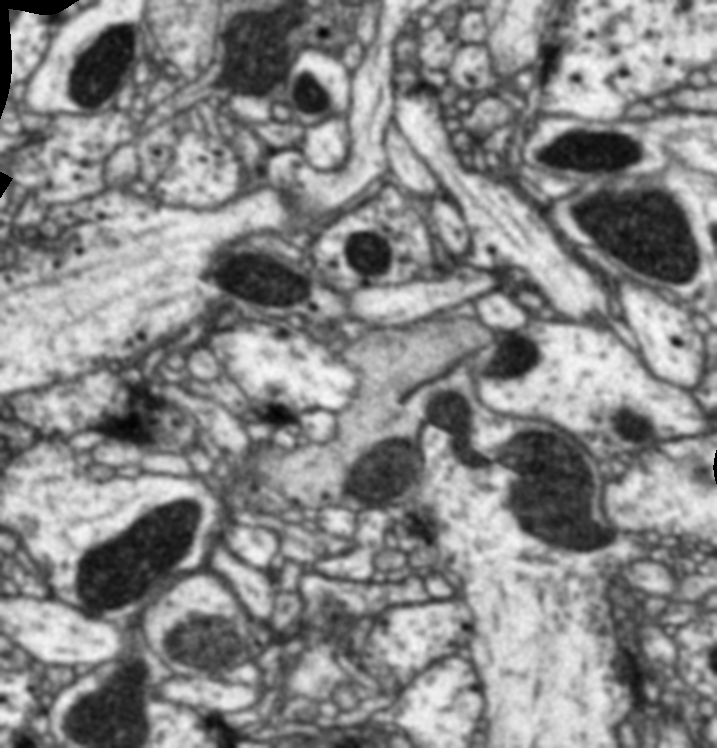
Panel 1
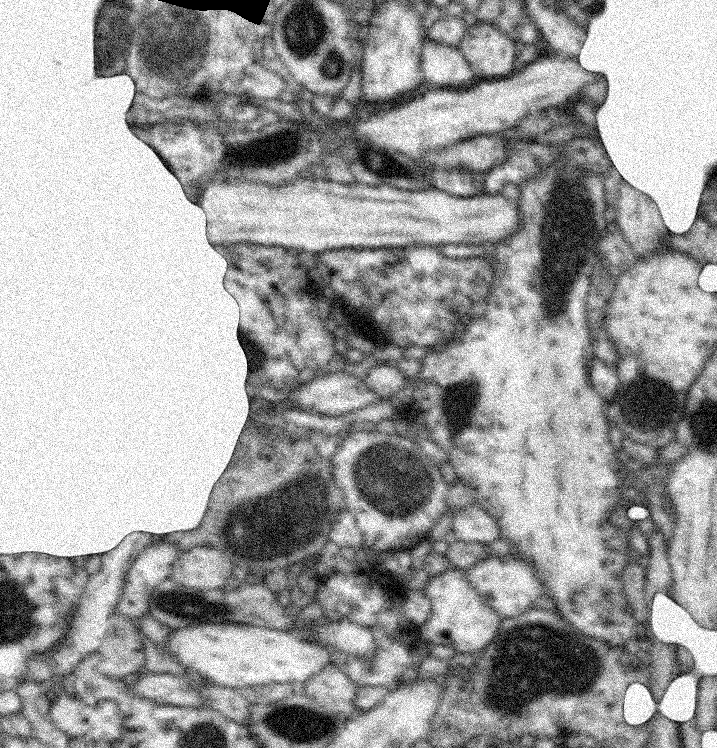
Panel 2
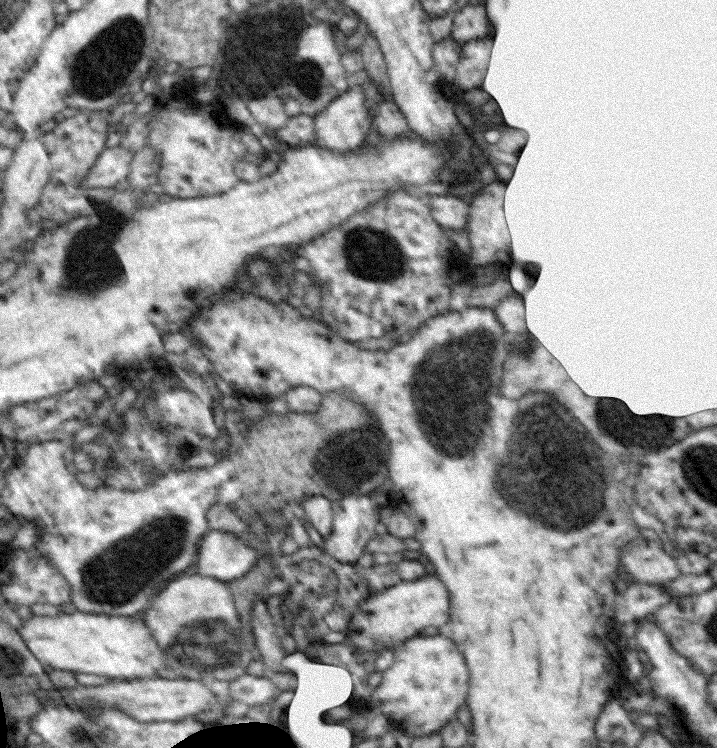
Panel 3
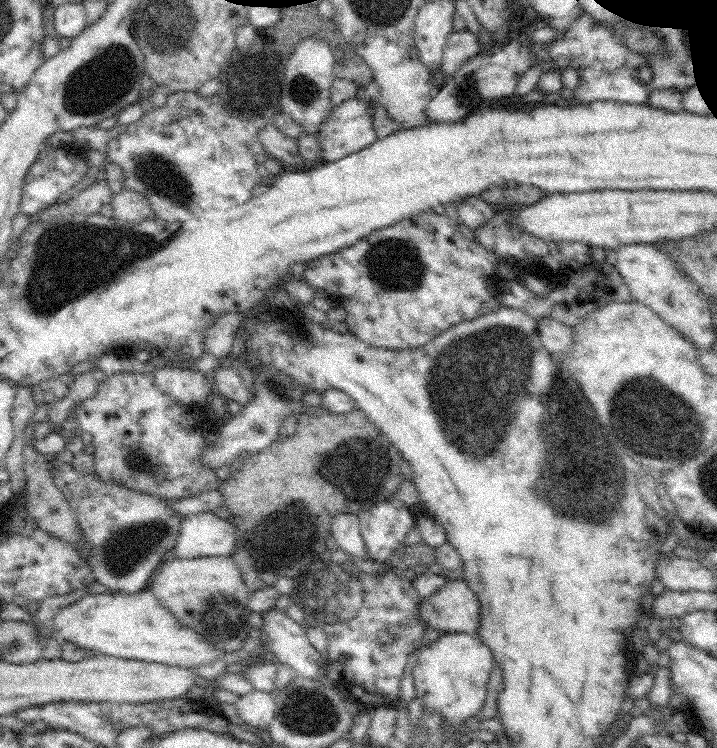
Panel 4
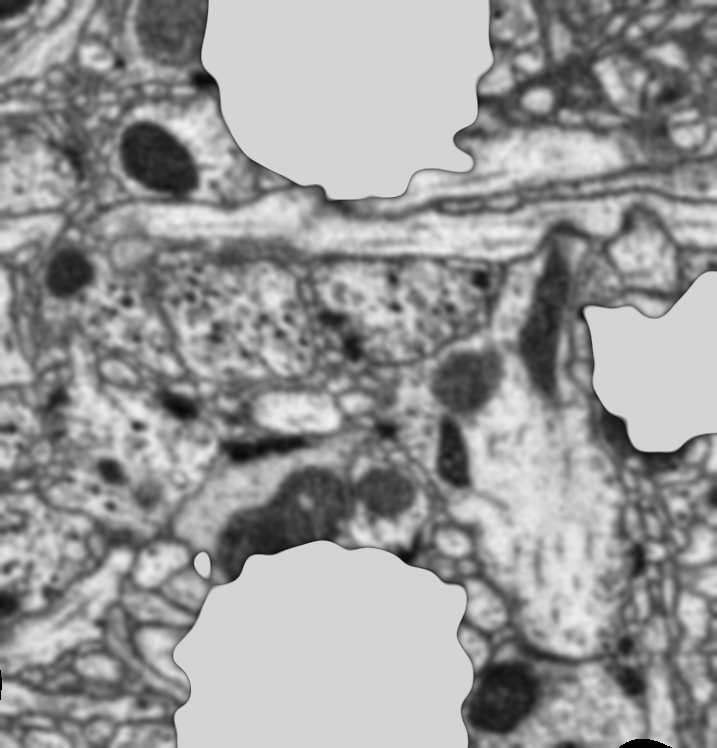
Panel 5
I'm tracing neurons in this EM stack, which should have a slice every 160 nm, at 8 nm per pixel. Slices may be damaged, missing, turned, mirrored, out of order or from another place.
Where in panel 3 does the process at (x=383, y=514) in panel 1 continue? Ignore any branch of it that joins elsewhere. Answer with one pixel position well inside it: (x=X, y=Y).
(x=355, y=518)

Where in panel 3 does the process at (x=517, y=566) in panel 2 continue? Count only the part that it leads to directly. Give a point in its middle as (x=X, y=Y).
(x=382, y=623)

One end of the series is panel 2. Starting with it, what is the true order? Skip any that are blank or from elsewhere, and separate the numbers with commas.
2, 5, 4, 3, 1

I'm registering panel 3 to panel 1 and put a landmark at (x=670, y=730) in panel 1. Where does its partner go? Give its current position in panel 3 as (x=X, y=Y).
(x=648, y=709)

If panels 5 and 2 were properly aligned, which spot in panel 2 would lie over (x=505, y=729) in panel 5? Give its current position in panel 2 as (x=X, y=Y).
(x=509, y=712)

